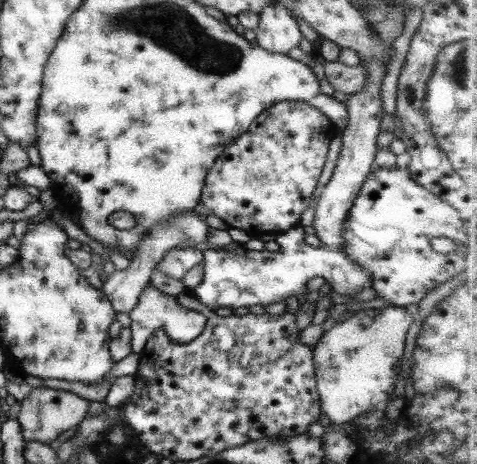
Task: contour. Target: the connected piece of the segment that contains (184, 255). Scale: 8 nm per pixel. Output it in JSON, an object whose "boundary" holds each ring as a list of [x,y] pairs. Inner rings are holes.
{"boundary":[[[195,247],[172,248],[163,254],[162,259],[154,268],[166,277],[181,281],[189,269],[192,269],[198,262],[202,262],[202,258],[203,253]]]}

